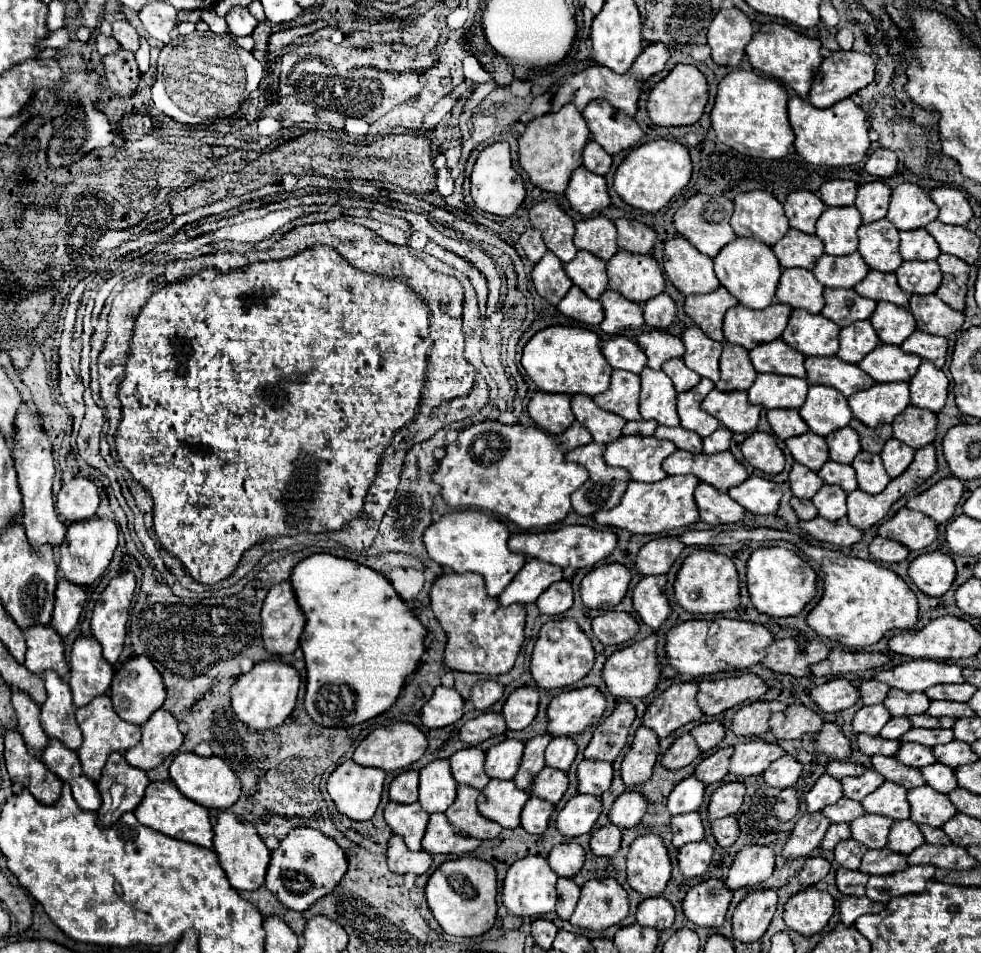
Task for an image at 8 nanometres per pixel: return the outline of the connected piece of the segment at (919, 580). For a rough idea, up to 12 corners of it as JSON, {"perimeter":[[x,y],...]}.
{"perimeter":[[926,552],[908,574],[924,594],[942,596],[956,578],[950,554]]}

